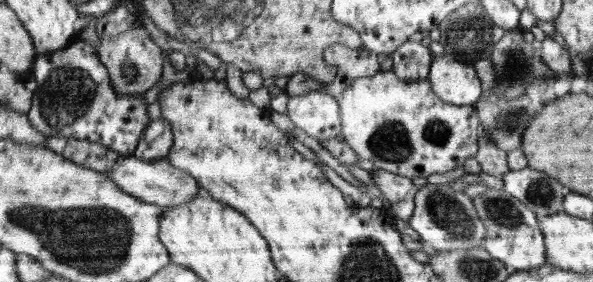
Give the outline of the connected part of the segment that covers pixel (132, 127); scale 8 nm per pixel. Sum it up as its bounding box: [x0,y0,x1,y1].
[27,39,152,155]

